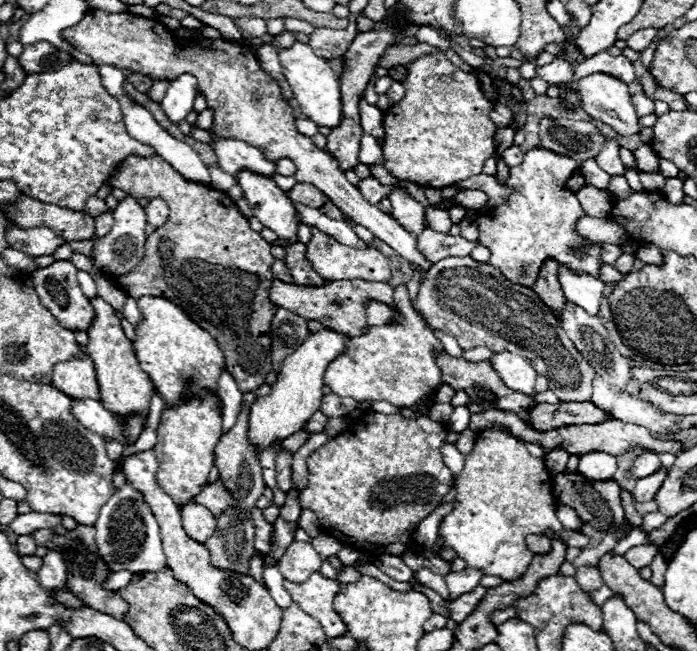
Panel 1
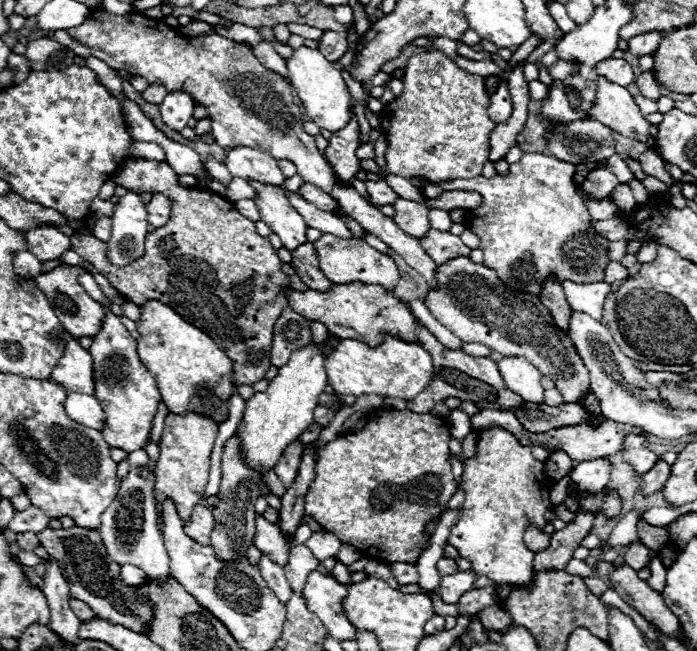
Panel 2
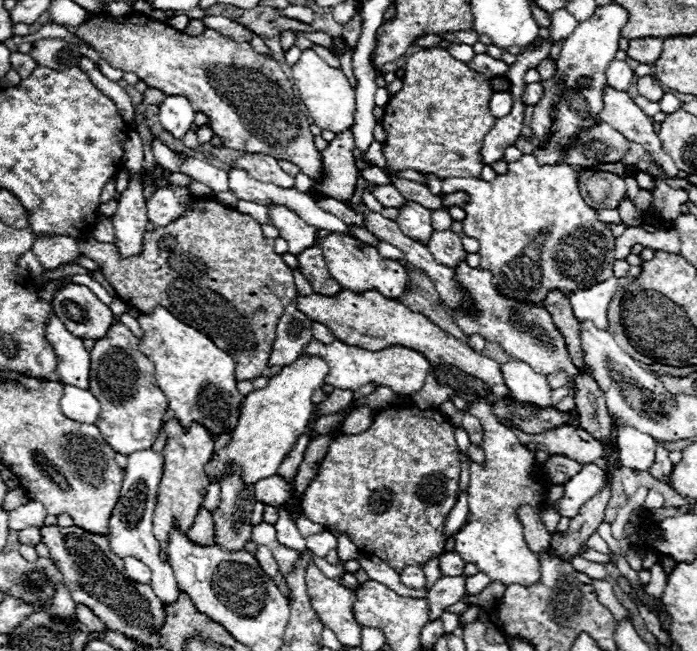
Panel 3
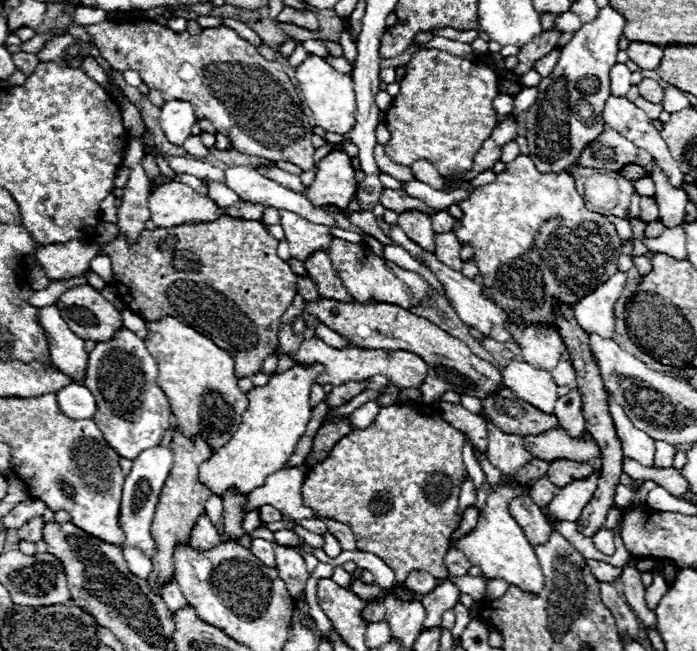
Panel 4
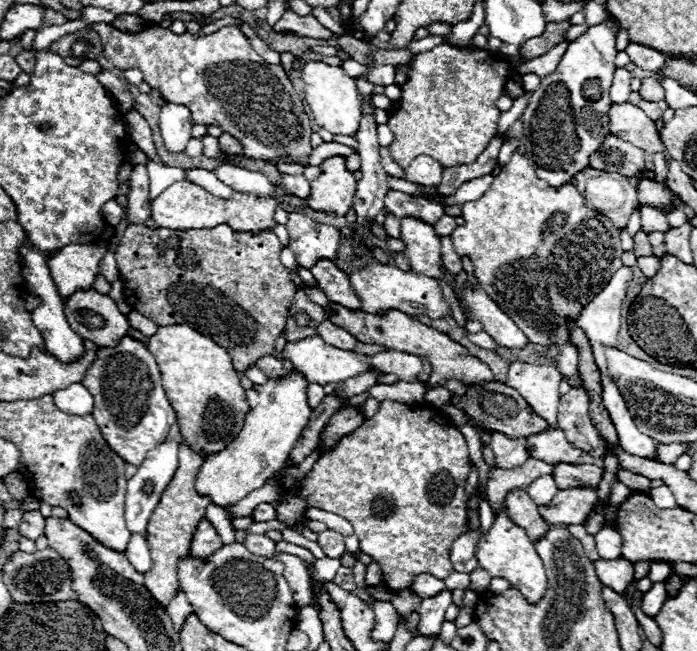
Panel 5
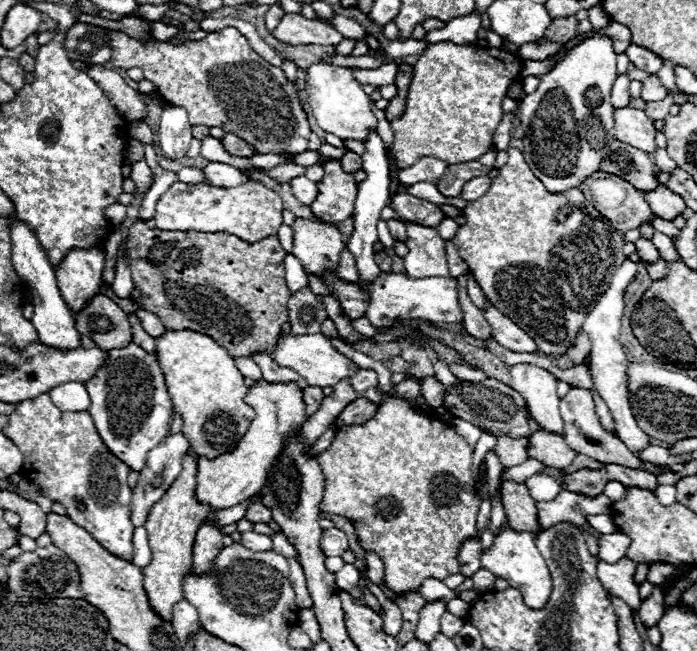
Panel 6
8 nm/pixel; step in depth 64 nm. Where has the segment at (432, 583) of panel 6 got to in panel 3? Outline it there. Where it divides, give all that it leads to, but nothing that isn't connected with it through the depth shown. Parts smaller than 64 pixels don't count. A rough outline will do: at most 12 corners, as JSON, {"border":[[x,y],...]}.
{"border":[[402,568],[400,582],[408,588],[424,586],[424,572]]}

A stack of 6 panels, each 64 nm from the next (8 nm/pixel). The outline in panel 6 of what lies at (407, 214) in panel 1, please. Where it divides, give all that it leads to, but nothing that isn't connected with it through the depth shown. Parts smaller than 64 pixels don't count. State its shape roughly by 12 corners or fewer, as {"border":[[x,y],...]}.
{"border":[[406,222],[406,272],[448,276],[436,228]]}

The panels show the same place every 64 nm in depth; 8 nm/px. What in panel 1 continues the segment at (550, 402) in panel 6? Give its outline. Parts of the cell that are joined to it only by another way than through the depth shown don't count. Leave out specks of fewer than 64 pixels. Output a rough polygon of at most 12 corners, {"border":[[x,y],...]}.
{"border":[[500,352],[490,364],[508,388],[536,396],[538,374],[526,358]]}

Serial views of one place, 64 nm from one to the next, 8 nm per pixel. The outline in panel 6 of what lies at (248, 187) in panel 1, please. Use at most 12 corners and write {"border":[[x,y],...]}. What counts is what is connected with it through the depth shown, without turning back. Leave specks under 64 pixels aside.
{"border":[[296,218],[292,254],[308,274],[338,270],[336,226]]}

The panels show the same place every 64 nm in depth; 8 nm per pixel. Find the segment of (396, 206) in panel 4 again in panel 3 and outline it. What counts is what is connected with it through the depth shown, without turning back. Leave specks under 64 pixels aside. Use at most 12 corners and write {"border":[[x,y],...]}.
{"border":[[374,186],[372,194],[384,208],[406,202],[394,186]]}

